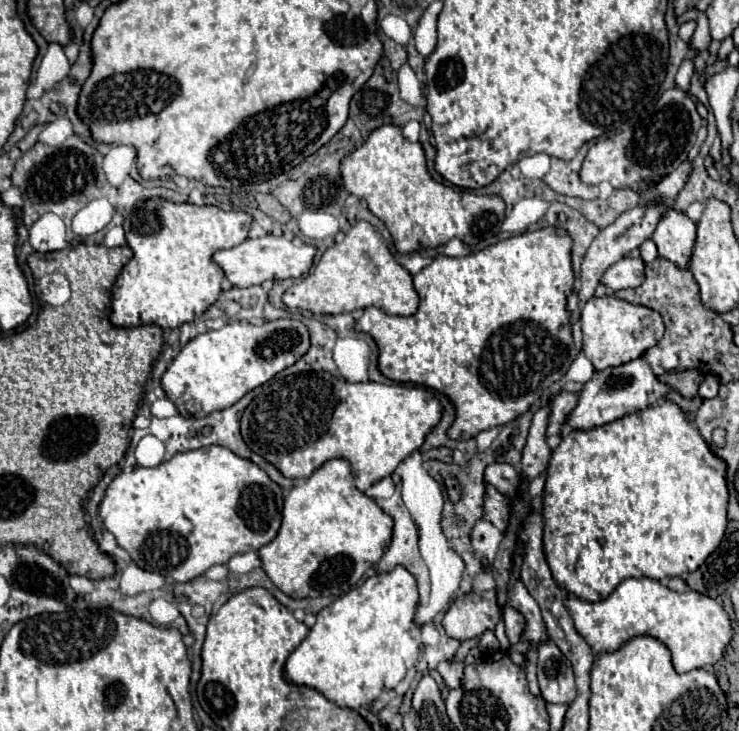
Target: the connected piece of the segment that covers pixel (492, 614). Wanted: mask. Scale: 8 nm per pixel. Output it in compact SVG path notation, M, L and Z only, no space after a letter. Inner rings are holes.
M470 592L458 596L444 614L442 626L450 638L466 640L494 630L500 620L500 608L496 604L496 592Z

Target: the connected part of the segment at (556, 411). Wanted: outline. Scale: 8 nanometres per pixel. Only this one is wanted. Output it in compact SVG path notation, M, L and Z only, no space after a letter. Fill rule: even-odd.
M562 390L562 392L554 398L548 434L558 434L558 432L560 432L560 428L562 428L562 424L564 424L564 418L568 416L570 408L574 408L576 400L578 400L578 396L572 394L572 392L566 392L566 390Z

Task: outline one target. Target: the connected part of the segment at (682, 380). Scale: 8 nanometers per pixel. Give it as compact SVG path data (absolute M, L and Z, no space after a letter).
M666 372L658 376L658 380L690 400L698 394L698 386L704 380L704 376L700 372Z

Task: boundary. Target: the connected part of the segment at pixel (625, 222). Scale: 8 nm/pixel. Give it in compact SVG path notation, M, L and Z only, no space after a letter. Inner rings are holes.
M660 202L656 206L636 206L628 212L624 212L614 224L600 230L600 234L592 240L592 244L584 256L584 262L580 266L580 284L582 284L582 288L578 292L580 302L586 302L594 296L594 290L602 278L602 272L606 272L606 268L610 264L618 262L622 256L626 256L630 250L638 248L644 240L650 238L650 232L654 232L654 224L658 222L658 212L662 212L662 208L666 208L666 204L670 204L670 202Z

